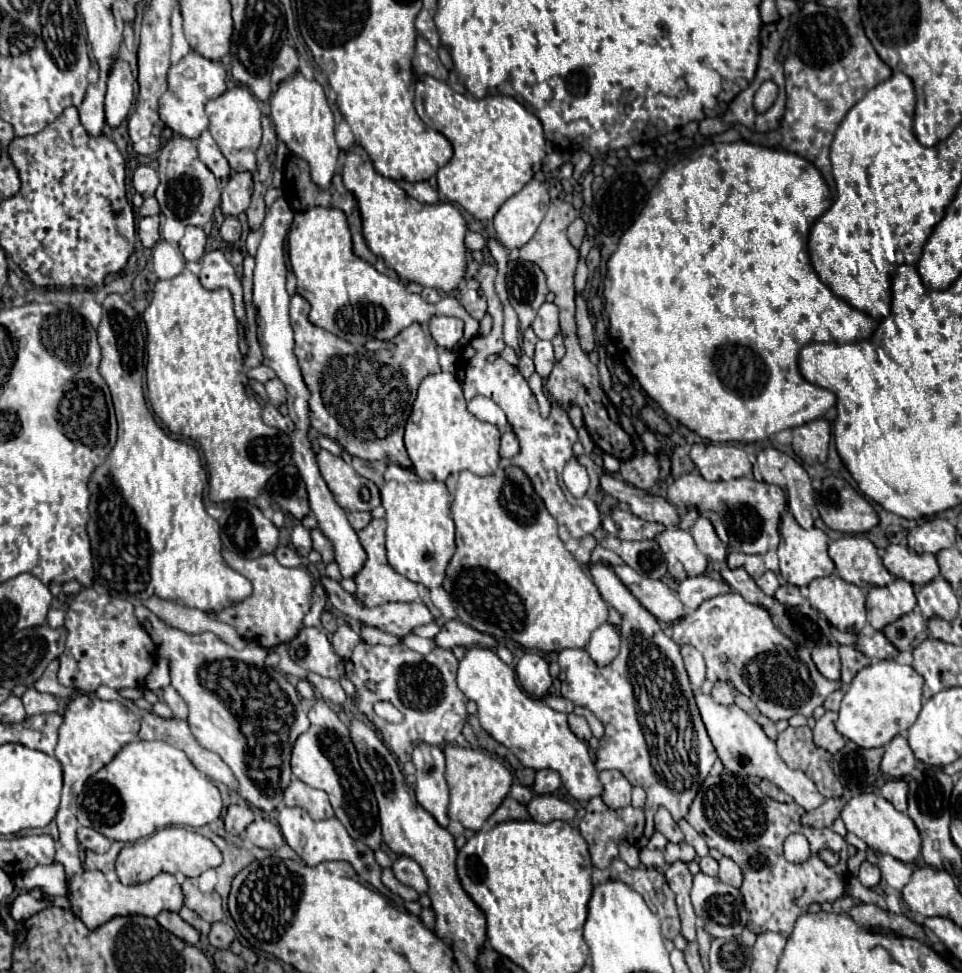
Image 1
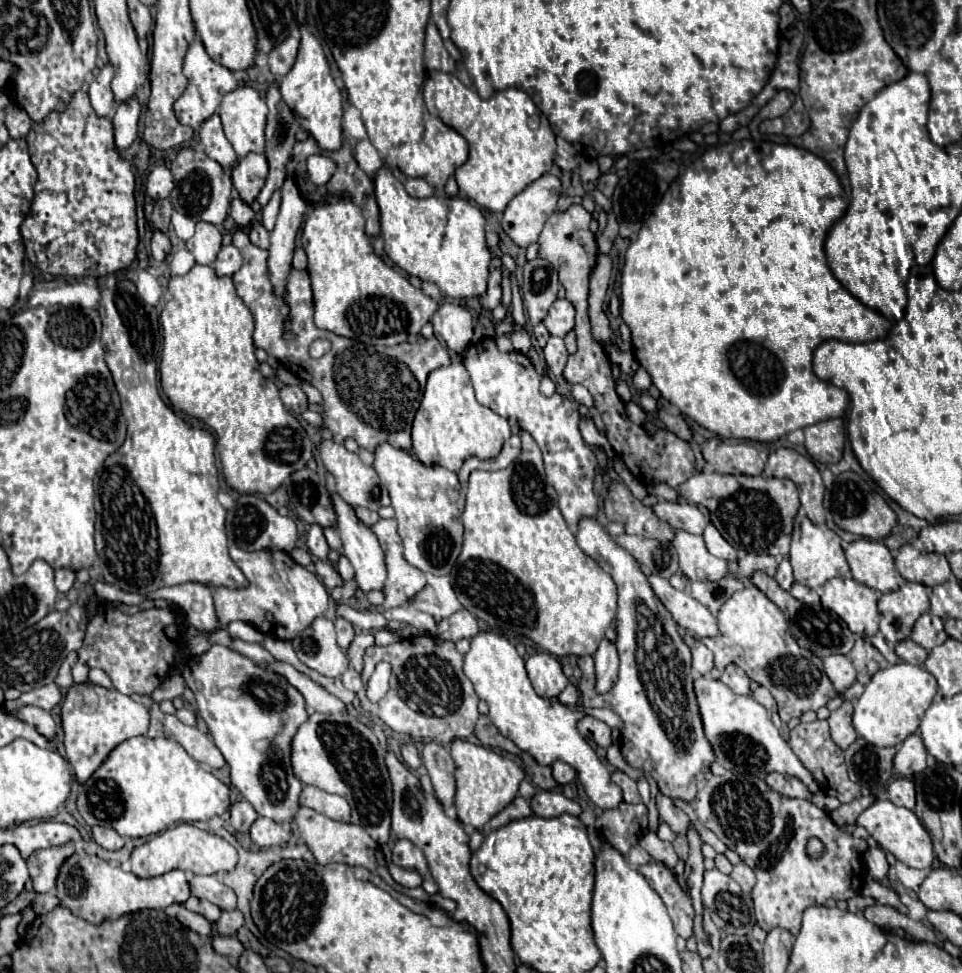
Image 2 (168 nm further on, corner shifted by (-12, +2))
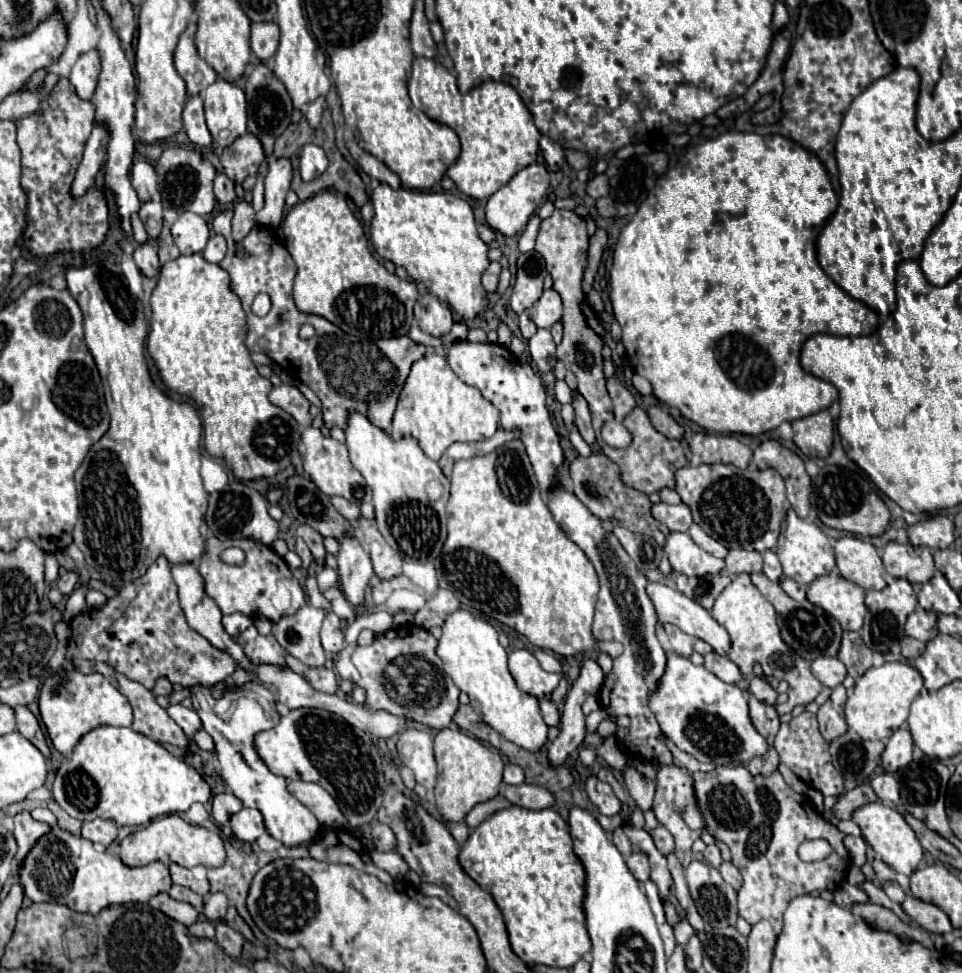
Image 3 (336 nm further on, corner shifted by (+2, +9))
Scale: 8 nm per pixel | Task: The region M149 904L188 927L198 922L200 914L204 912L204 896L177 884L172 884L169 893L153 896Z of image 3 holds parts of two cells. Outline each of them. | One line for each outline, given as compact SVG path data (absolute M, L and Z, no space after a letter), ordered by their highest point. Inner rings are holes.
M172 884L171 889L169 889L169 896L174 900L188 902L191 906L194 906L197 913L202 914L204 912L204 896L191 891L190 888Z
M160 893L153 896L149 900L149 904L156 910L161 910L169 918L184 924L184 926L191 927L191 925L199 921L200 913L197 913L194 906L191 906L188 902L174 900L169 896L169 893Z

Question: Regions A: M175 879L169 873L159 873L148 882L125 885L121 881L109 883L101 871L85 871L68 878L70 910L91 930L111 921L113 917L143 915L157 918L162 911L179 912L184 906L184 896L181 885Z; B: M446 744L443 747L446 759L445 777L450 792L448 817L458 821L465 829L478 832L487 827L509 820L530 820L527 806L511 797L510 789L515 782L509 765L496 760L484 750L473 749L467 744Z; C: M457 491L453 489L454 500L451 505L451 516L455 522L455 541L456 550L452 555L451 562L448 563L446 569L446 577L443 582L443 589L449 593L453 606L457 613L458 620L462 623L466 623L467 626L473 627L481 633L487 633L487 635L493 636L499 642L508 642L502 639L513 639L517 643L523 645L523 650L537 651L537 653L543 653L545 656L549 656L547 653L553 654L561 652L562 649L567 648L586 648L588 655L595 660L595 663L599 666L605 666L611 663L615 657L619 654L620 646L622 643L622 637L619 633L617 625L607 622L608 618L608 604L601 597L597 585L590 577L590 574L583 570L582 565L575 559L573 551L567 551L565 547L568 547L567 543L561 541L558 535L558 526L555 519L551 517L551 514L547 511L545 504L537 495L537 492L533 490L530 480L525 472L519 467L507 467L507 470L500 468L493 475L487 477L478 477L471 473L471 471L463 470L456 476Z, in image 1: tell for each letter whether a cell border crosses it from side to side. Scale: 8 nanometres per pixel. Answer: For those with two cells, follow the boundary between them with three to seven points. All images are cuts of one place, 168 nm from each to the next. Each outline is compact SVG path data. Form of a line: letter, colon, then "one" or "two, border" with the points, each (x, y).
A: one
B: two, border (509, 793), (488, 817), (485, 822), (486, 824)
C: two, border (607, 622), (601, 624), (590, 635), (586, 647)

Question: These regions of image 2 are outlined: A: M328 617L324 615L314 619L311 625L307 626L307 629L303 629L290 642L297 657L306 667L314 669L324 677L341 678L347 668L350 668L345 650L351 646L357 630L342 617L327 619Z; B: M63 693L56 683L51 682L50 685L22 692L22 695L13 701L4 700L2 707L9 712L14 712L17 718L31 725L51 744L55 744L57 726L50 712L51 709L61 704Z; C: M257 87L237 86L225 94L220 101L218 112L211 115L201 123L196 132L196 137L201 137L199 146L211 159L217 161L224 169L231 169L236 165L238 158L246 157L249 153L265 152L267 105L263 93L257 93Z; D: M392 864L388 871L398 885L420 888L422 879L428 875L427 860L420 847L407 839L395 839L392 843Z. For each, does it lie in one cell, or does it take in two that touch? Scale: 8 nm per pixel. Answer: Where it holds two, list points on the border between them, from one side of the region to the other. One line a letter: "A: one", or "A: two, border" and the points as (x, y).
A: two, border (333, 618), (336, 643), (344, 651)
B: two, border (14, 712), (27, 705), (39, 706), (49, 712)
C: two, border (218, 112), (224, 136), (232, 146), (237, 158)
D: two, border (392, 864), (413, 868), (423, 876)

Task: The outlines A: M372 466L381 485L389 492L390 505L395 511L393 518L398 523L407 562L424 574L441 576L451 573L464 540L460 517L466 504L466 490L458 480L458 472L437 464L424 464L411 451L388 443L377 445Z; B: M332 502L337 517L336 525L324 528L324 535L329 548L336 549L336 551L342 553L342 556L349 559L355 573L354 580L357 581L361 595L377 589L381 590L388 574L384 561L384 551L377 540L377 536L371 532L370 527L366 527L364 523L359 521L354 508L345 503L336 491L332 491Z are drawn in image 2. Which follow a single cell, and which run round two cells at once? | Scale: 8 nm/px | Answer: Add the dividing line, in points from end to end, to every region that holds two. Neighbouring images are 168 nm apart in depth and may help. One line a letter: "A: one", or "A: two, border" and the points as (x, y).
A: one
B: two, border (333, 527), (336, 529), (341, 540), (341, 552)

